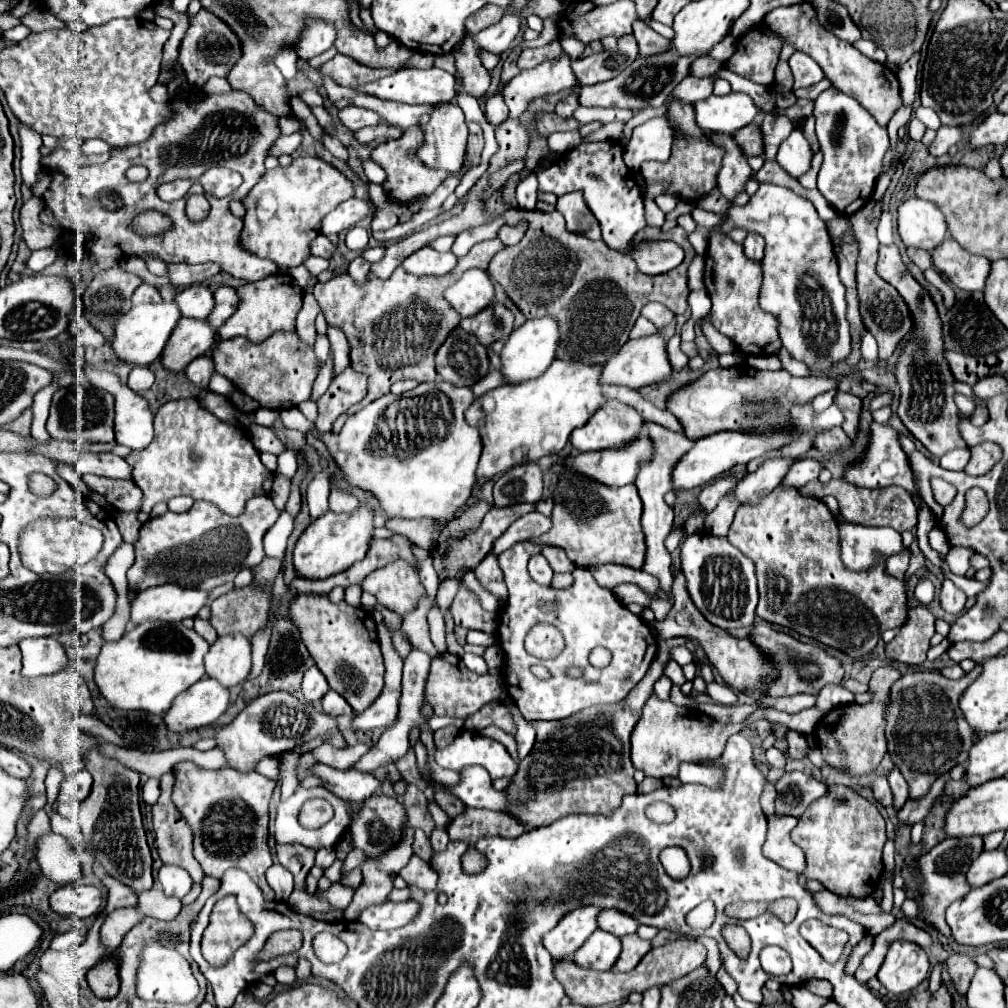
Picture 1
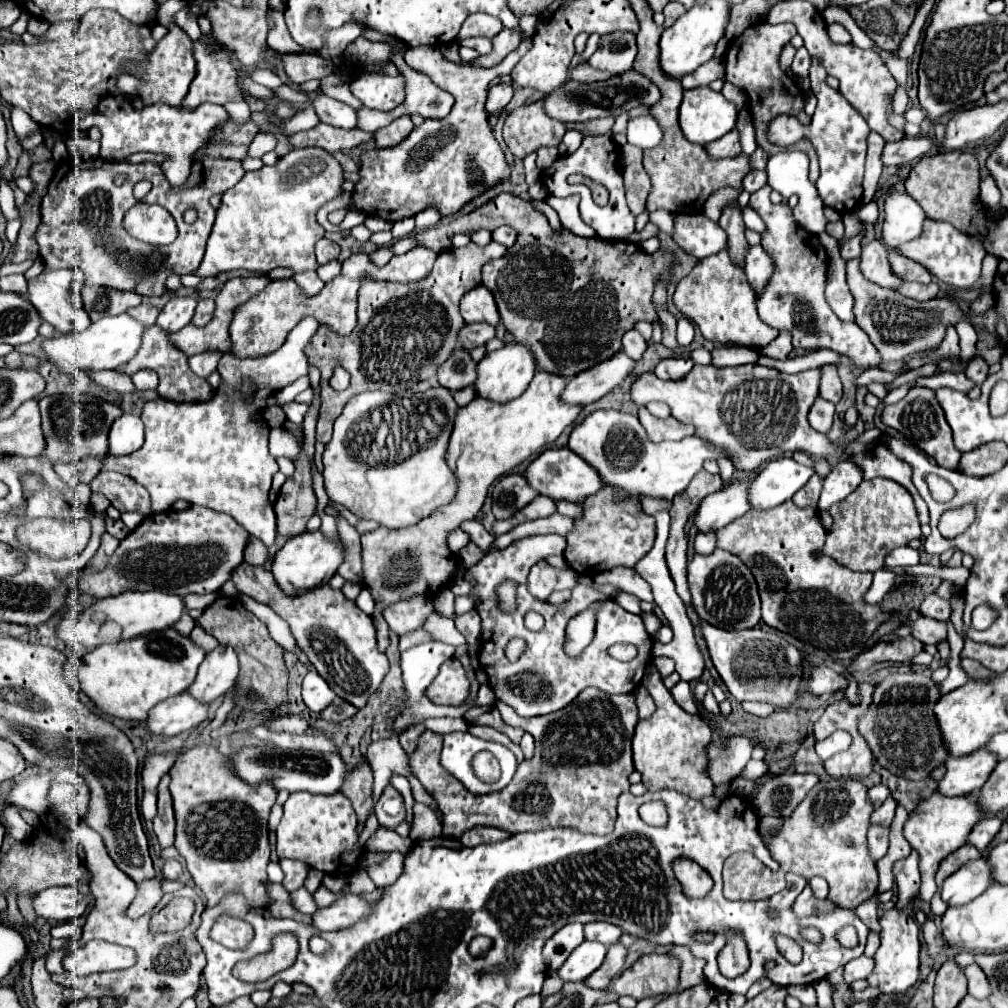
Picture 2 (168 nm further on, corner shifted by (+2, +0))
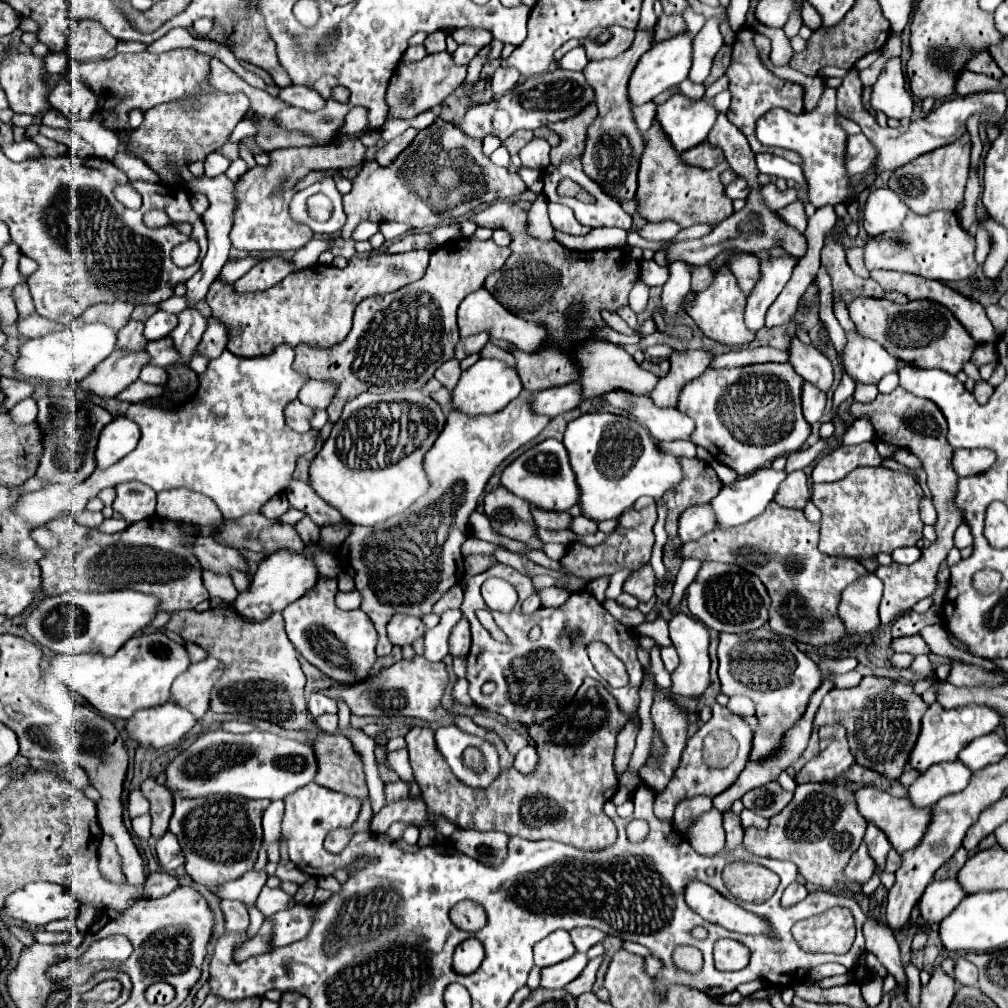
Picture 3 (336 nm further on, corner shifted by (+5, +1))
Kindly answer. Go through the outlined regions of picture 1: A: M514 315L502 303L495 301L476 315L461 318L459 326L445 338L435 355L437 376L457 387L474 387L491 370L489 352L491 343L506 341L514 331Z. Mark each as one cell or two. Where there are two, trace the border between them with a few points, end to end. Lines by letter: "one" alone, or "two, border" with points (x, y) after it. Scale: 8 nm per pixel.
A: two, border (458, 326), (471, 332), (484, 344), (490, 346)

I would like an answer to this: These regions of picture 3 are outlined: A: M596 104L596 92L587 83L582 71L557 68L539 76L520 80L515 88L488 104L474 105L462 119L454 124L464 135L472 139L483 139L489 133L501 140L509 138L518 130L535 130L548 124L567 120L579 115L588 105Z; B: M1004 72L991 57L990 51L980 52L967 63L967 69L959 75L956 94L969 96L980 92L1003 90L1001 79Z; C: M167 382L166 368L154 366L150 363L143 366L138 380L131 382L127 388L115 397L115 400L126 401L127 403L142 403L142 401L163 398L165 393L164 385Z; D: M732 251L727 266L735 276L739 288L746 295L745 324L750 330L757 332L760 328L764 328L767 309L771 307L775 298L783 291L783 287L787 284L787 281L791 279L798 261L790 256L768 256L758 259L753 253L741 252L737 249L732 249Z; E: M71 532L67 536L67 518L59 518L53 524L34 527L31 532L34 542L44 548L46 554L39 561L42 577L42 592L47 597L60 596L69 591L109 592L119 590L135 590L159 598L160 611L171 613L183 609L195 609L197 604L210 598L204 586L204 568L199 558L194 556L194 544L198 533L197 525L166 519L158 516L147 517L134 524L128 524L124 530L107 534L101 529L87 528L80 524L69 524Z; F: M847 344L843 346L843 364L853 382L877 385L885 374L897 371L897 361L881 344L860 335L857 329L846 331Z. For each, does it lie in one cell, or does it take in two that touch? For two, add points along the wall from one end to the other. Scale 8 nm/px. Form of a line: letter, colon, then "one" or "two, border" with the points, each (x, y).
A: one
B: two, border (967, 69), (994, 77), (1000, 81)
C: two, border (138, 380), (141, 379), (146, 383), (163, 385)
D: two, border (760, 259), (758, 262), (758, 277), (747, 295)
E: one
F: one

